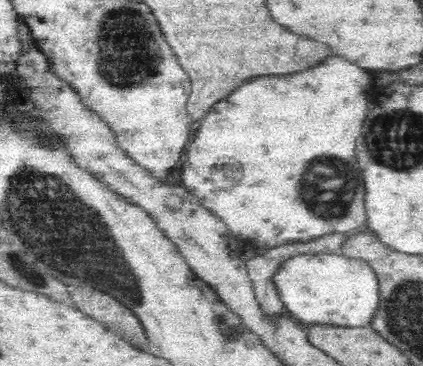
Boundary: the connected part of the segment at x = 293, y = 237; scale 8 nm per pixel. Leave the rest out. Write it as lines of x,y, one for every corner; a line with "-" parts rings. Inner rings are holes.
330,54
314,68
296,74
258,76
242,84
228,100
220,100
212,106
196,138
188,146
186,162
182,166
185,188
228,226
233,237
249,242
249,246
255,249
264,248
267,251
282,244
308,242
326,234
350,234
365,229
364,182
354,150
356,138
360,136
368,114
368,97
374,86
368,76
370,74
366,70
-
232,156
240,158
248,170
248,178
238,178
234,186
230,180
-
218,174
222,178
226,176
224,184
214,180
-
268,196
272,196
272,204
278,204
278,210
276,206
264,206
268,204
-
244,198
248,200
246,206
242,206
-
268,212
274,216
278,212
280,220
264,220

